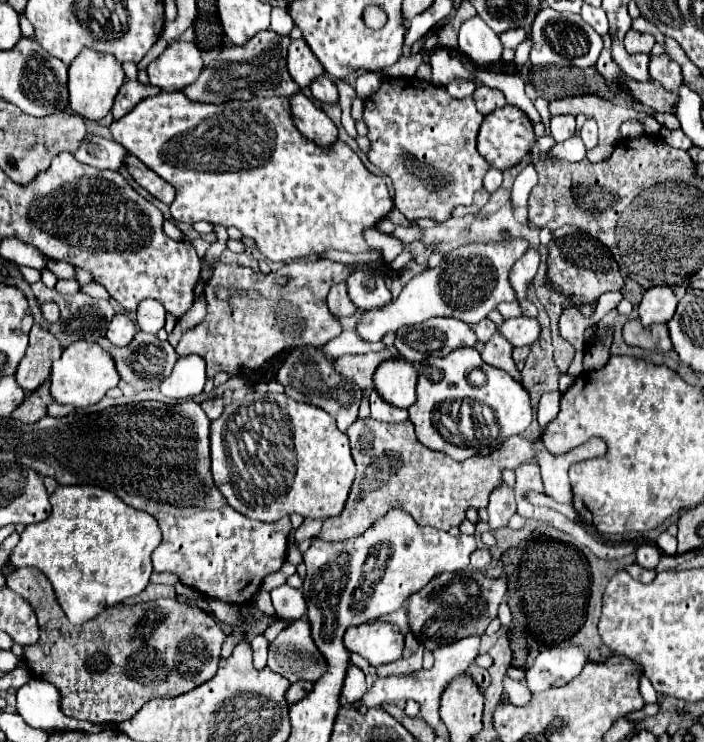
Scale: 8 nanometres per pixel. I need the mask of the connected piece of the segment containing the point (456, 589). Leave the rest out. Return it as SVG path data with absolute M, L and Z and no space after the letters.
M466 569L466 571L458 571L458 573L438 575L422 591L408 597L408 613L406 615L408 615L410 631L414 633L418 643L428 651L448 645L452 641L460 641L470 635L484 635L488 623L498 615L498 605L502 603L504 595L506 595L506 577L490 579L478 569Z

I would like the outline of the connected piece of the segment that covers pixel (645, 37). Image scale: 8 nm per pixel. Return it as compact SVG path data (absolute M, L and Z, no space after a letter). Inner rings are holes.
M630 29L624 37L624 47L628 53L650 53L654 47L654 37L650 33L640 33Z

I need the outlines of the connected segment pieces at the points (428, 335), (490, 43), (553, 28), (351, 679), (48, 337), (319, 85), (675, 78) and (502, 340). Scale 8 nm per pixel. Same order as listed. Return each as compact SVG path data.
M434 317L422 325L414 325L406 333L394 339L394 347L402 359L420 363L426 357L448 355L456 347L474 347L476 335L472 327L458 319Z
M478 15L462 23L458 35L458 49L476 65L490 65L502 59L502 43L498 35Z
M544 7L532 25L532 65L566 65L566 67L590 67L596 63L602 51L602 37L574 13L558 13Z
M350 665L346 679L344 679L344 687L342 687L342 695L340 695L340 703L342 705L354 705L358 703L366 693L366 679L362 669Z
M34 325L30 331L28 351L22 357L18 371L16 371L18 383L28 393L38 389L50 377L52 363L54 359L60 359L60 355L62 355L62 347L56 341L56 337L48 329Z
M326 75L316 77L316 79L310 83L310 91L312 91L312 97L318 99L318 101L322 101L322 103L334 103L334 101L338 101L336 85L334 85Z
M668 53L650 55L650 77L668 91L676 91L682 85L680 65L672 61Z
M494 333L492 339L484 345L482 349L482 359L492 365L492 367L498 367L498 369L504 369L508 371L514 379L520 381L520 371L516 369L516 363L512 359L512 345L510 341L506 341L506 337L502 337L502 333Z

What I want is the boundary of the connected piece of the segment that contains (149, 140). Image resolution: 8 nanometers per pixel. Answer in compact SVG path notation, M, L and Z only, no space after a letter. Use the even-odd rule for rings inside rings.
M162 91L158 97L140 101L140 105L126 117L114 121L110 131L114 141L124 145L126 151L134 153L176 189L176 199L170 205L174 221L208 221L224 227L234 225L244 237L252 237L270 261L286 261L290 257L322 253L326 249L362 253L368 249L362 239L362 229L378 225L378 221L392 209L384 179L372 175L344 142L338 140L325 150L298 133L292 121L290 103L282 97L254 97L250 101L206 105L186 99L182 91Z

